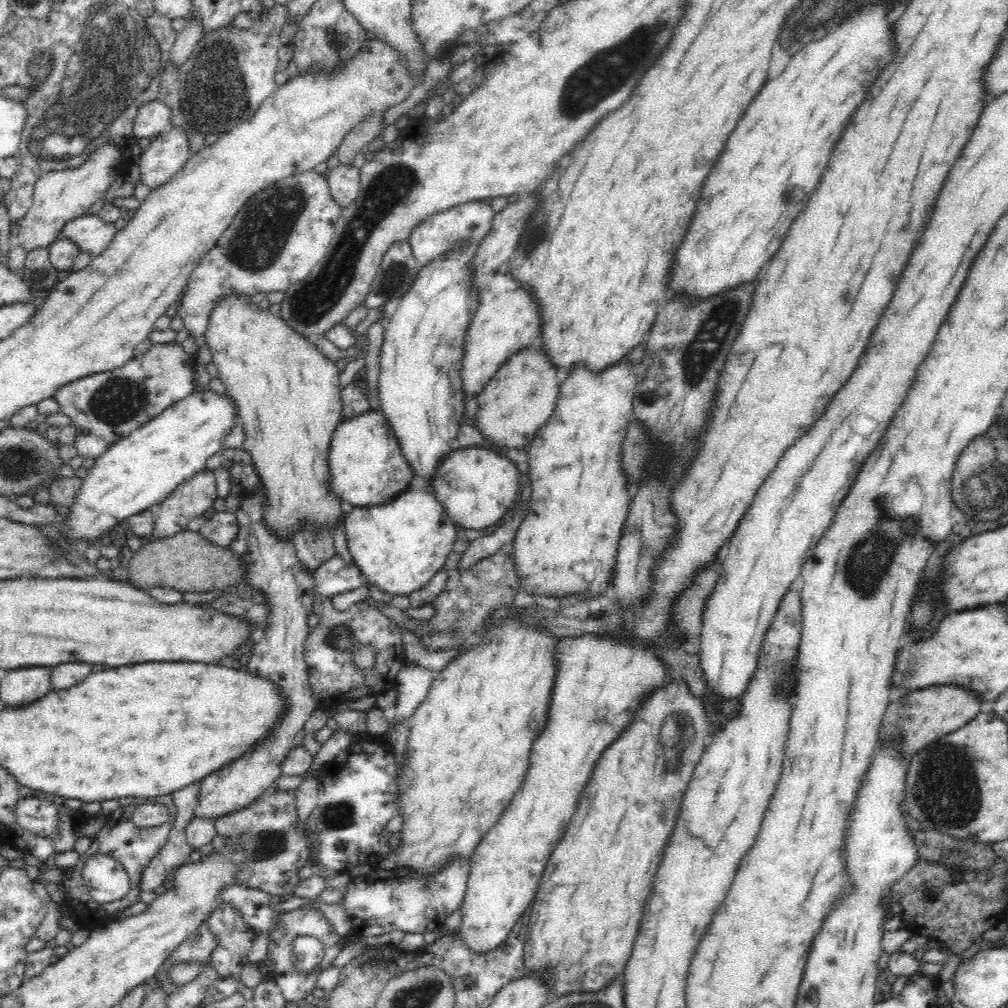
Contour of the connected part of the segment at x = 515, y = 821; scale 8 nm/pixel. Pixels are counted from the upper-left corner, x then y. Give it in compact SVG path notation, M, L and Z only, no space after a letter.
M586 634L586 636L578 637L564 637L562 641L556 644L556 678L554 678L554 685L552 686L552 696L550 696L550 706L548 708L548 718L544 730L540 732L532 746L530 754L530 766L528 767L528 774L526 780L520 788L520 792L516 792L516 796L512 798L512 802L506 806L504 814L500 816L500 820L496 824L491 825L492 828L484 833L484 837L469 862L469 878L467 881L467 890L462 905L462 922L458 926L458 935L464 939L464 943L472 948L472 951L479 953L494 948L500 941L509 934L512 930L513 924L522 917L524 910L531 906L536 897L539 884L541 882L541 875L547 868L548 860L554 851L555 845L560 843L565 830L570 824L572 816L578 804L578 796L582 792L582 788L586 784L588 778L592 774L592 769L599 759L601 752L605 749L618 735L619 732L631 721L639 702L643 696L652 688L662 683L667 683L673 676L669 674L667 666L664 666L660 660L653 655L653 650L649 646L633 646L633 644L625 644L620 642L617 638L606 638L605 636L595 636L595 634Z

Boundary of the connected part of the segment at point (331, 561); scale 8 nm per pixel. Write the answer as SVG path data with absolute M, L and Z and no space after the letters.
M337 553L313 570L313 593L333 595L348 592L363 585L365 576L361 570L352 565L346 565Z

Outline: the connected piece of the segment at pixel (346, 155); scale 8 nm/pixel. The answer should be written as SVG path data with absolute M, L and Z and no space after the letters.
M382 114L370 116L364 122L360 122L352 132L348 132L348 136L344 138L335 153L340 165L351 165L357 154L365 151L368 144L376 138L376 134L380 130L382 116Z

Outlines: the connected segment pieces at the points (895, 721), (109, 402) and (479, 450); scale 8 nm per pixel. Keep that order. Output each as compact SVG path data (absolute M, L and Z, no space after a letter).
M950 683L912 690L906 702L891 701L888 704L882 720L879 740L887 739L892 735L900 737L902 757L910 759L915 752L924 748L924 745L966 726L970 720L980 714L982 703L982 697L978 692L964 685Z
M154 344L143 356L132 358L120 368L84 376L79 380L64 384L51 398L58 403L60 413L70 417L72 426L77 429L77 438L74 442L77 454L84 458L98 458L117 440L129 436L133 431L136 431L136 428L147 424L152 418L164 412L166 408L193 394L197 390L193 374L195 364L195 355L184 352L182 345Z
M483 445L456 446L437 464L430 481L433 496L462 530L481 529L494 524L516 501L519 471L512 461Z

